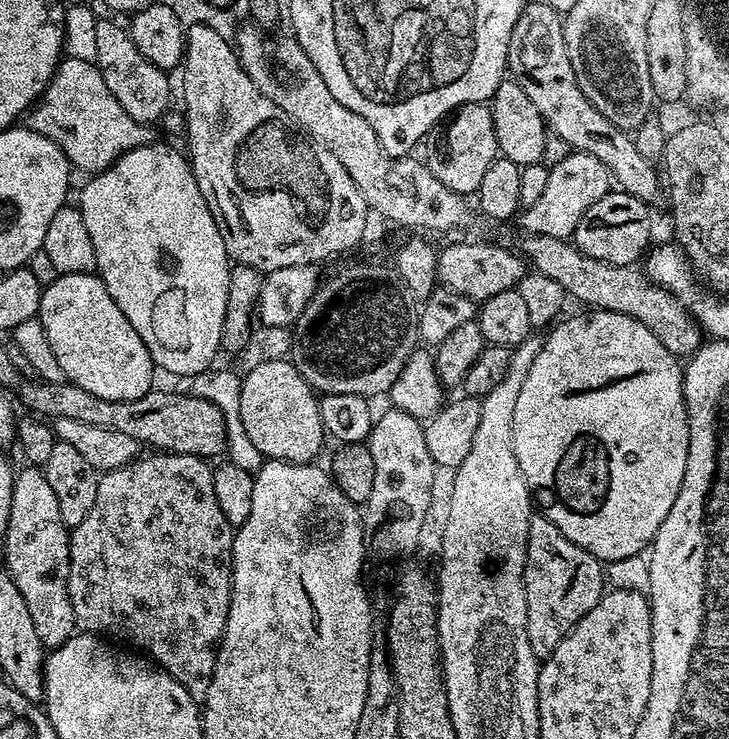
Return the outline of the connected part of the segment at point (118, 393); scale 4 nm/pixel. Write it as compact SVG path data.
M57 275L56 281L44 289L38 319L46 330L46 338L50 338L50 347L54 349L67 383L82 386L82 390L90 390L90 394L98 394L98 398L107 400L133 400L153 391L154 365L150 350L146 350L146 342L138 338L138 330L130 326L130 318L118 310L118 302L110 298L110 290L106 290L99 275Z

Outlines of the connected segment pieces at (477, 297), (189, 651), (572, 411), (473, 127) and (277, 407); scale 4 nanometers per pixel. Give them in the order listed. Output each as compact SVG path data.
M448 244L436 254L437 281L477 302L494 298L494 294L502 294L502 290L516 288L529 272L529 265L519 251L511 252L500 244Z
M157 451L155 454L141 455L126 466L103 473L98 482L98 498L94 498L94 506L77 528L71 529L68 545L70 546L70 562L68 563L68 593L74 606L76 627L81 633L113 641L125 640L133 649L139 650L145 657L151 658L164 671L169 672L196 701L203 701L206 690L210 690L210 678L214 674L216 650L226 626L226 618L230 610L230 594L232 593L232 537L234 526L226 522L226 514L218 507L218 498L214 498L213 465L199 456L183 456L177 452Z
M599 310L585 313L585 316L572 316L569 320L561 319L551 329L553 332L543 337L538 354L530 366L530 374L526 374L526 382L522 382L518 403L514 406L514 458L518 458L518 466L526 478L535 507L547 520L554 522L554 526L558 526L558 530L562 530L570 542L582 546L582 550L594 554L601 562L607 562L641 555L658 534L658 526L666 522L666 514L670 514L670 506L674 506L674 498L678 498L678 490L686 474L690 430L684 401L684 369L678 357L666 350L666 346L662 346L662 342L658 342L655 334L642 326L642 322L626 314Z
M487 103L464 104L451 113L447 124L448 133L444 136L444 148L448 153L444 156L444 164L431 165L432 173L434 178L438 178L438 182L442 182L442 186L446 186L451 192L474 194L482 186L486 166L490 166L490 162L494 162L498 155L491 107Z
M286 358L262 362L243 375L239 392L239 418L250 442L261 457L267 459L290 461L292 464L313 463L326 441L319 397Z

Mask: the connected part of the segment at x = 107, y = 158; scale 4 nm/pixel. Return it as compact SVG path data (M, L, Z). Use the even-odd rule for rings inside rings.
M65 55L56 65L46 90L28 109L26 127L32 132L42 134L54 141L67 154L69 165L73 169L81 168L82 171L88 172L87 174L104 172L124 152L141 148L150 140L149 125L134 122L134 118L130 118L130 114L126 114L126 110L122 110L118 98L114 98L114 94L110 94L106 82L102 82L102 74L97 70L95 63L69 55Z

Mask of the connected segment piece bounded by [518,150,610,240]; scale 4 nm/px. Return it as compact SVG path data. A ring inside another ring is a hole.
M569 151L562 162L551 165L546 178L546 187L534 206L523 209L518 221L530 236L549 236L559 240L575 237L578 222L582 222L582 214L598 202L610 190L610 173L606 165L585 152Z

